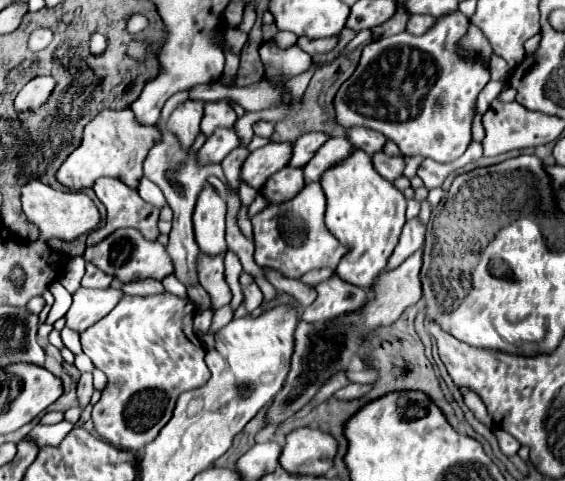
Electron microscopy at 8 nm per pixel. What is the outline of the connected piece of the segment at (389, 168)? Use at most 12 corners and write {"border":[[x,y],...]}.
{"border":[[372,154],[374,170],[390,182],[402,176],[404,158]]}

